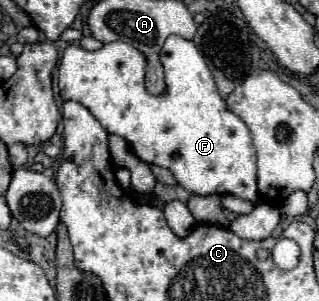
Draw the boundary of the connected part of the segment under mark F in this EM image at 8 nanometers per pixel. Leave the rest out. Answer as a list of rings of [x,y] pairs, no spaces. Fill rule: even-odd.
[[[168,36],[162,46],[162,66],[166,76],[166,94],[152,96],[144,88],[146,56],[138,48],[126,42],[110,42],[96,52],[88,52],[80,46],[70,44],[60,60],[58,88],[64,100],[80,100],[100,120],[106,132],[122,136],[142,162],[168,168],[174,174],[176,182],[190,194],[232,194],[256,204],[256,150],[250,130],[236,114],[226,108],[226,102],[220,98],[212,74],[208,72],[208,66],[194,42],[182,36]],[[174,152],[178,152],[180,158],[172,158]]]

